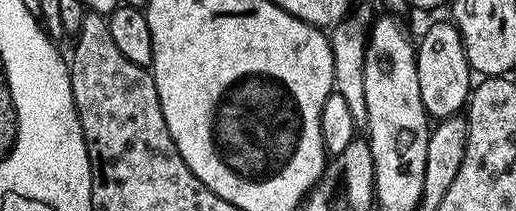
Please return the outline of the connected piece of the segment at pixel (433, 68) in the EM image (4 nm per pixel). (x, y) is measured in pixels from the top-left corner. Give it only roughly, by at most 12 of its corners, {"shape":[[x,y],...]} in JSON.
{"shape":[[451,21],[416,44],[419,97],[430,120],[468,104],[471,68]]}

